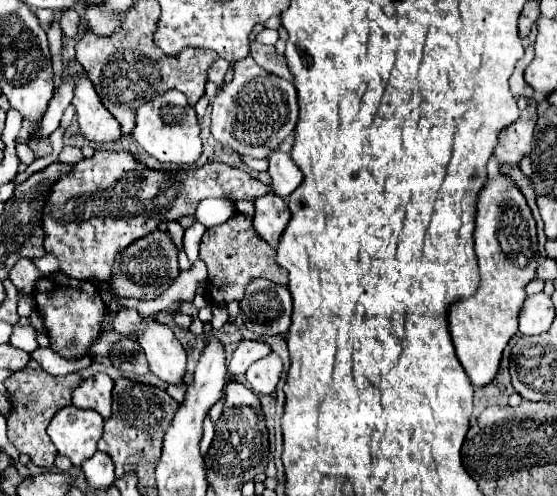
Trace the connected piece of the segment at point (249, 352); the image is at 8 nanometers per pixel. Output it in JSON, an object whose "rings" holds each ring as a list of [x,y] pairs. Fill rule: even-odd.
{"rings":[[[245,339],[245,341],[241,341],[239,347],[235,349],[231,361],[229,361],[227,375],[233,375],[233,377],[243,375],[249,369],[251,363],[267,357],[269,353],[271,353],[271,345],[265,343],[265,341],[261,341],[261,339],[255,339],[255,341]]]}

